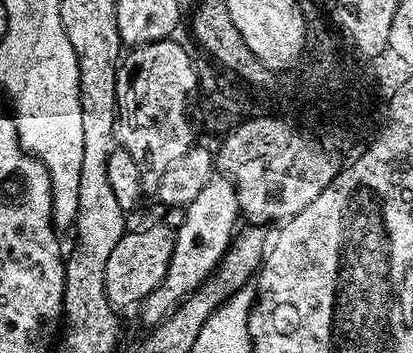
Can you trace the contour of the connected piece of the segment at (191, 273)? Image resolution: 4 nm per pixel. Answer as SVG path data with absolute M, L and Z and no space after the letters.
M213 175L205 189L190 204L185 205L183 215L185 217L181 225L175 228L171 266L167 266L165 280L155 286L155 290L151 290L151 294L147 294L139 305L141 320L146 326L166 320L217 269L217 263L225 257L238 231L237 220L241 216L236 184L227 176Z

